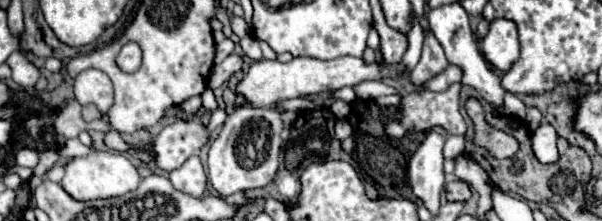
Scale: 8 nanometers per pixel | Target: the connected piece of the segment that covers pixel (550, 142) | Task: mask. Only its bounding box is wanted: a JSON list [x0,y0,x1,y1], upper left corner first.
[532,124,558,164]

